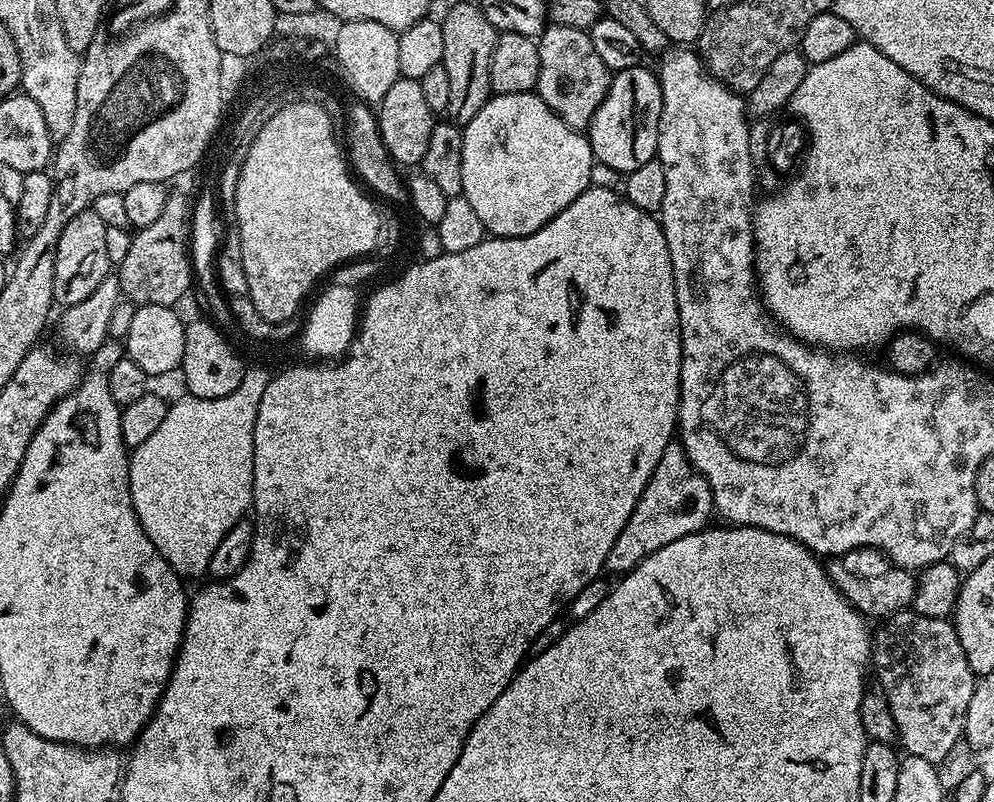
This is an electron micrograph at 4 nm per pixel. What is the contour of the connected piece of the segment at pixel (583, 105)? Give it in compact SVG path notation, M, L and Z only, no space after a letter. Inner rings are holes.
M549 23L538 37L538 58L540 69L534 89L536 95L554 110L554 114L558 114L558 118L562 118L562 122L566 122L566 126L587 129L598 106L602 106L602 98L606 98L613 78L606 62L602 62L594 51L594 42L590 42L587 32L574 30L574 26Z

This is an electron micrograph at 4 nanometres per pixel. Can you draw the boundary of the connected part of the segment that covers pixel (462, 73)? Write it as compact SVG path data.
M479 3L456 4L442 16L442 39L444 42L444 69L450 74L450 106L446 116L453 124L466 125L486 106L493 95L490 82L490 62L494 54L498 33L482 14Z

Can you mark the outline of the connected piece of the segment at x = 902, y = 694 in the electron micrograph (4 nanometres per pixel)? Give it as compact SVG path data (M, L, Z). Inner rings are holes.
M905 610L895 612L881 624L884 625L874 632L871 663L874 668L876 664L879 687L890 702L899 743L902 742L907 755L939 765L963 737L966 710L970 698L974 698L978 677L970 670L970 662L966 662L966 650L962 650L962 642L958 642L956 625L951 619L926 618L915 610Z

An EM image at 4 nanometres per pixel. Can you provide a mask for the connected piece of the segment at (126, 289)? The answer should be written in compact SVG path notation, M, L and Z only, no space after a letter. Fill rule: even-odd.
M173 191L166 198L161 216L150 226L139 229L130 242L130 250L118 265L121 293L133 304L153 304L171 308L193 287L193 268L189 261L189 239L193 205L180 192Z

